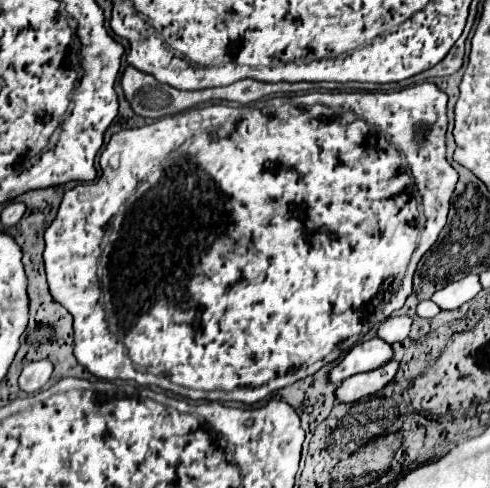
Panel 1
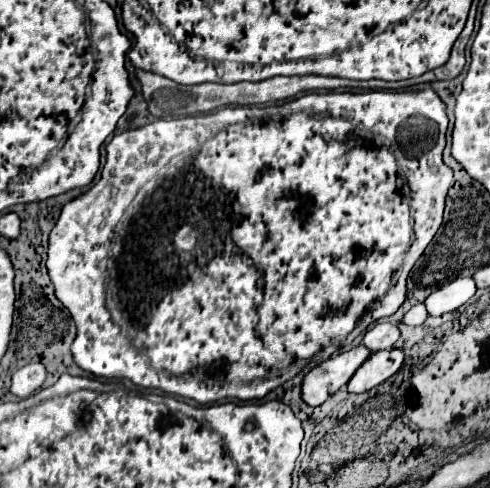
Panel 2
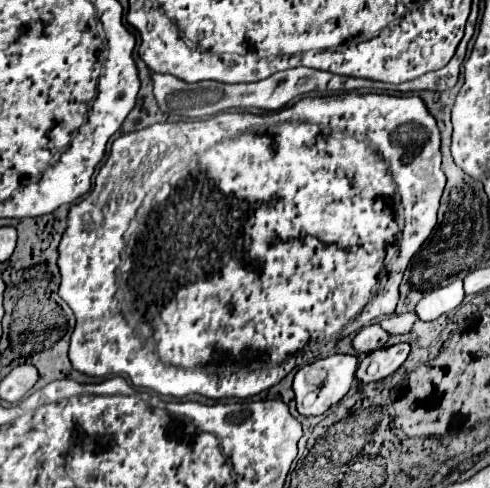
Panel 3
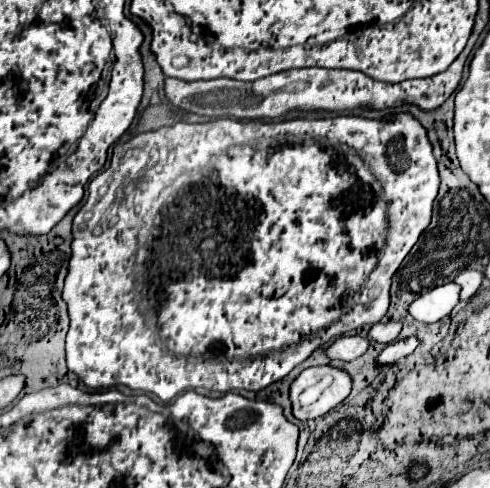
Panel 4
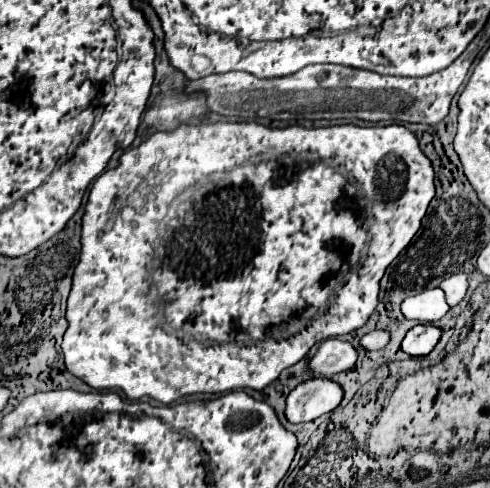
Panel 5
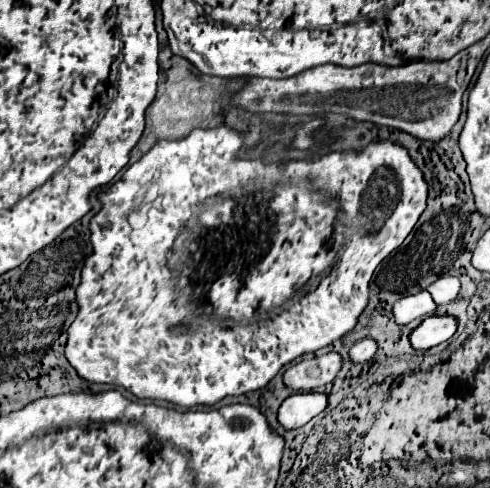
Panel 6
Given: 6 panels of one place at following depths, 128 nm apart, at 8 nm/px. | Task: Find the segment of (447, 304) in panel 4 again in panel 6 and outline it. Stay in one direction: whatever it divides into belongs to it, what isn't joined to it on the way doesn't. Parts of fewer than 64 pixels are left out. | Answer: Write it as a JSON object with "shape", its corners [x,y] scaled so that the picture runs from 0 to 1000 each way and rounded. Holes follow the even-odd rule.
{"shape":[[[869,594],[841,602],[841,607],[829,607],[829,611],[816,611],[800,631],[804,656],[816,668],[829,668],[849,652],[865,652],[865,648],[878,648],[886,639],[890,639],[890,619],[882,615],[878,598],[869,598]]]}

